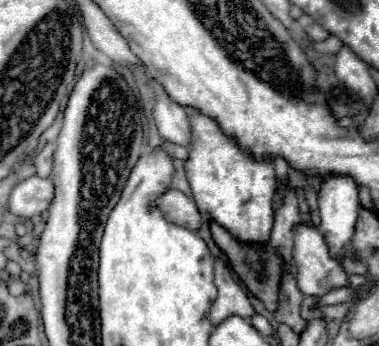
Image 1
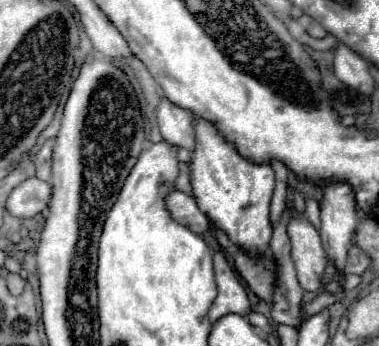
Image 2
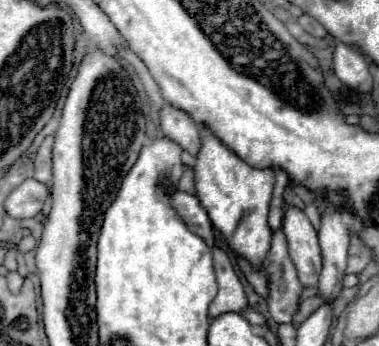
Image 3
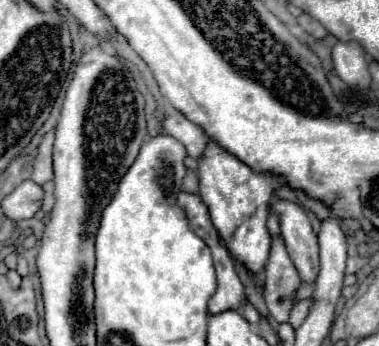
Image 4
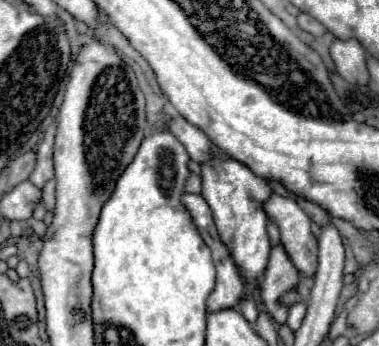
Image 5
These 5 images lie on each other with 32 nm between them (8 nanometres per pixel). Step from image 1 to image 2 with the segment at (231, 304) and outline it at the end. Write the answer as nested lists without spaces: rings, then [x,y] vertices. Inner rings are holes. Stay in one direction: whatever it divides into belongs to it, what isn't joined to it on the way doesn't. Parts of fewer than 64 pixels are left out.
[[[224,252],[214,254],[214,272],[216,272],[218,296],[210,306],[210,320],[216,322],[226,314],[240,314],[240,316],[248,314],[250,312],[248,296],[242,284],[238,282],[236,272]]]

